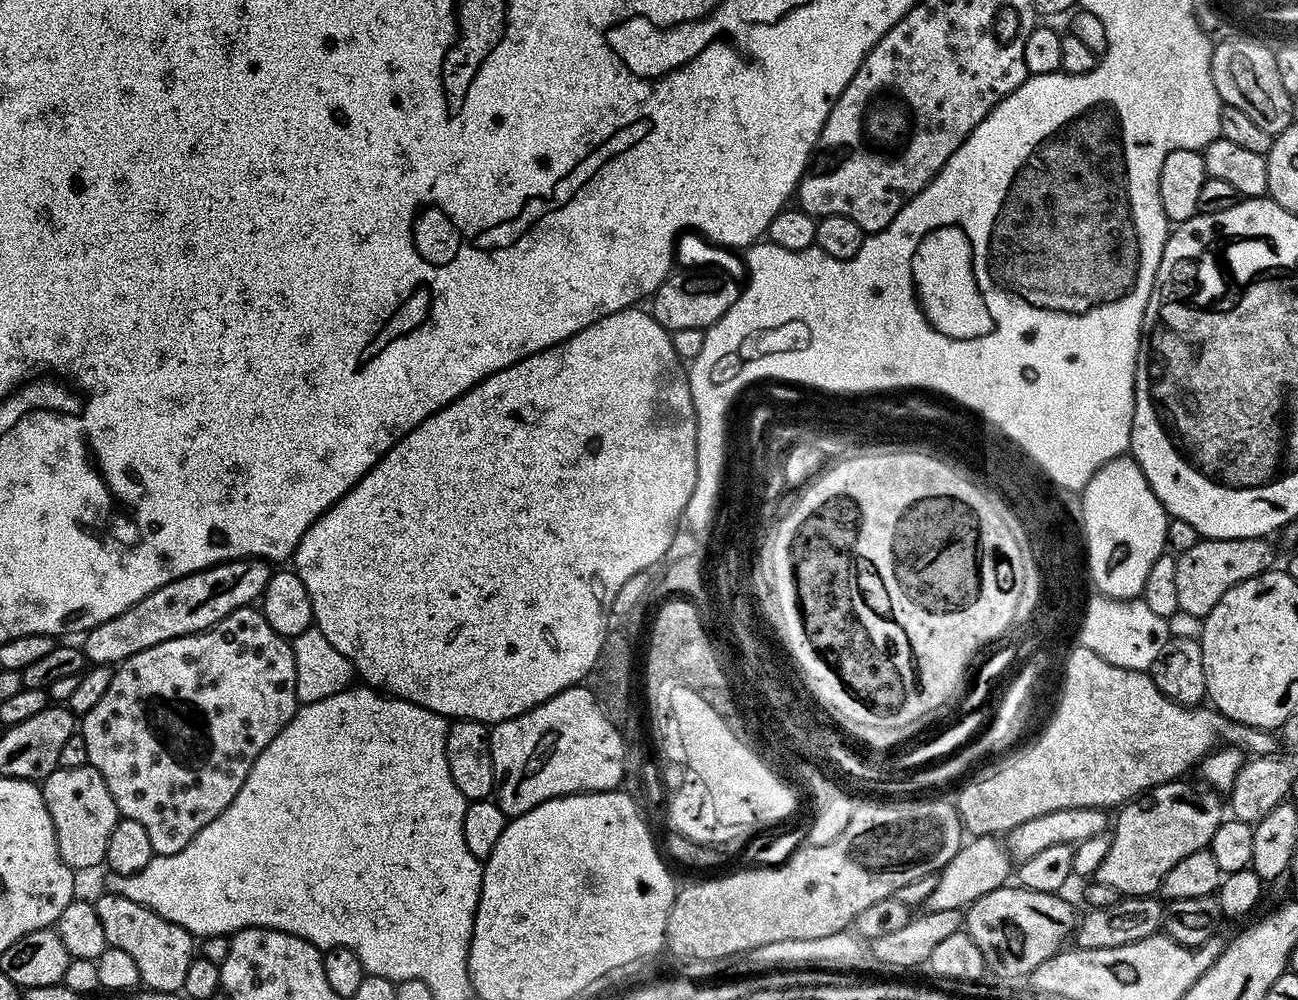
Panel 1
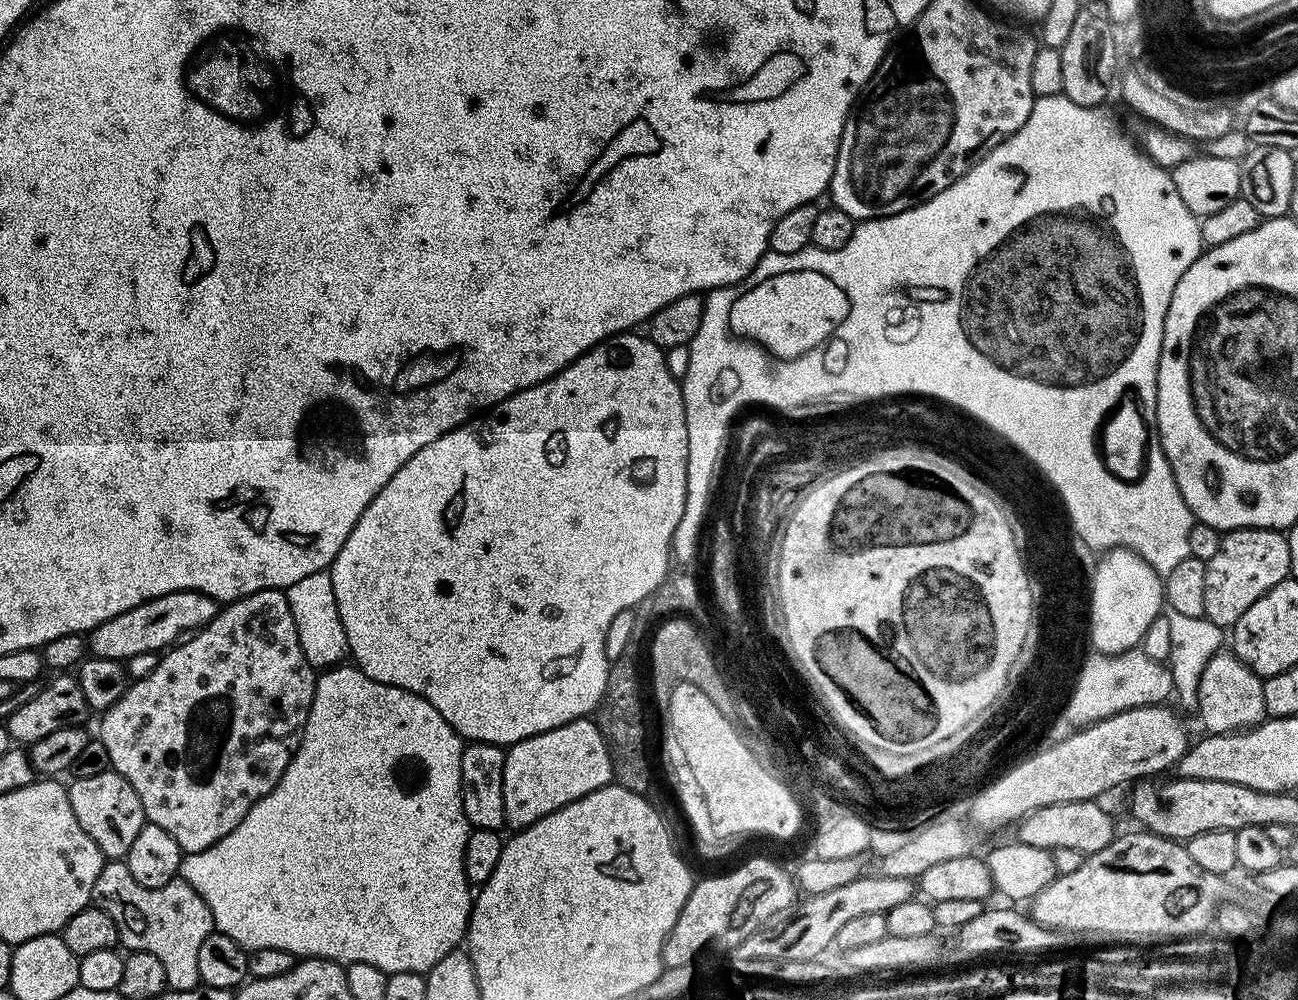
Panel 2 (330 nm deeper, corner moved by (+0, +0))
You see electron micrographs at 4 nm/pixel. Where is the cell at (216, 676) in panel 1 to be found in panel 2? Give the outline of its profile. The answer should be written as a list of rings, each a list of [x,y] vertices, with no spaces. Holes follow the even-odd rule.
[[[279,588],[258,590],[240,600],[225,603],[206,627],[191,633],[183,642],[169,647],[159,657],[150,674],[141,680],[132,680],[126,694],[122,694],[122,698],[118,698],[118,702],[114,702],[114,706],[110,706],[99,717],[98,739],[110,754],[111,771],[117,772],[122,778],[126,778],[126,782],[130,782],[130,786],[134,786],[134,794],[138,794],[138,802],[142,802],[145,821],[154,826],[162,826],[162,830],[166,830],[166,834],[170,834],[174,842],[178,842],[181,853],[201,852],[226,838],[226,834],[230,834],[230,830],[234,830],[234,826],[238,826],[238,822],[246,818],[250,806],[254,806],[254,802],[258,802],[266,794],[270,794],[274,786],[278,786],[304,736],[317,679],[317,669],[312,668],[310,662],[306,662],[306,654],[302,654],[302,642],[298,642],[298,630],[294,630],[294,614],[290,614],[287,595]]]

